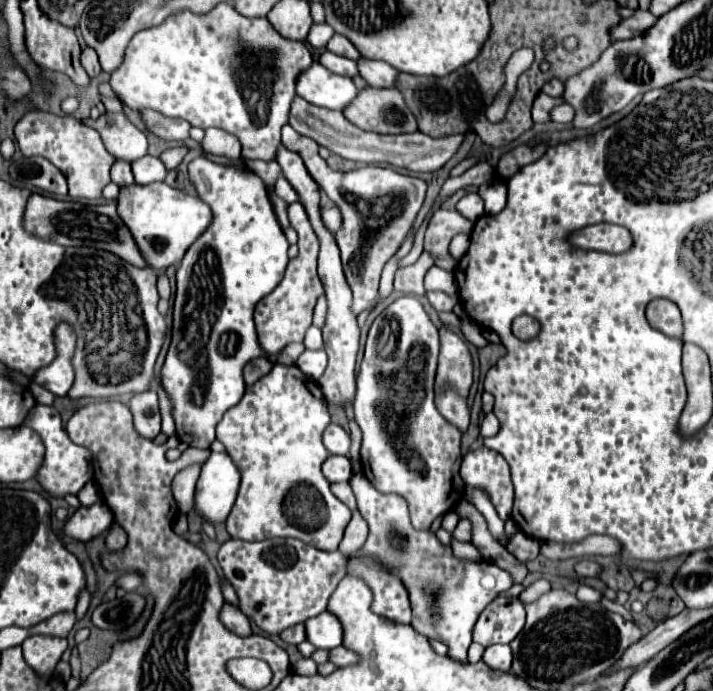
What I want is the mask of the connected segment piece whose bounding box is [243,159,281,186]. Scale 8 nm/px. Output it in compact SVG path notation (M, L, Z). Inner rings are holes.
M243 159L243 161L267 186L274 186L279 174L281 173L281 168L276 160L265 162L261 160Z

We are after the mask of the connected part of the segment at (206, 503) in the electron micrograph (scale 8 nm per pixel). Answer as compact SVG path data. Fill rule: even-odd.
M211 452L195 490L195 510L211 524L223 524L235 504L239 470L227 452Z

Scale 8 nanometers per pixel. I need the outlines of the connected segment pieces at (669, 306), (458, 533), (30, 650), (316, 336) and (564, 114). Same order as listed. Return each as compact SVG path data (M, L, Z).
M665 298L651 300L647 304L647 320L655 330L663 332L665 336L681 336L683 334L681 312L679 312L677 304L673 304L671 300L665 300Z
M465 518L459 520L455 532L453 532L453 538L459 540L459 542L471 542L471 524L465 522Z
M29 636L23 644L25 662L39 674L51 674L67 648L65 638L51 636Z
M311 326L307 336L305 336L305 348L309 350L321 350L323 348L323 338L321 338L321 330Z
M561 104L553 108L551 111L551 119L554 122L571 124L575 115L575 111L569 104Z

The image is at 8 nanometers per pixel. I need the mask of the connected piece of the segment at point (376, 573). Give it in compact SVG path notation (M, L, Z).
M353 556L347 560L347 574L363 578L363 582L367 582L373 592L371 610L375 614L401 624L411 622L411 604L407 588L403 588L401 580L393 572L387 572L387 568L379 564L379 560L371 558L371 564L367 564L367 560L361 562Z

